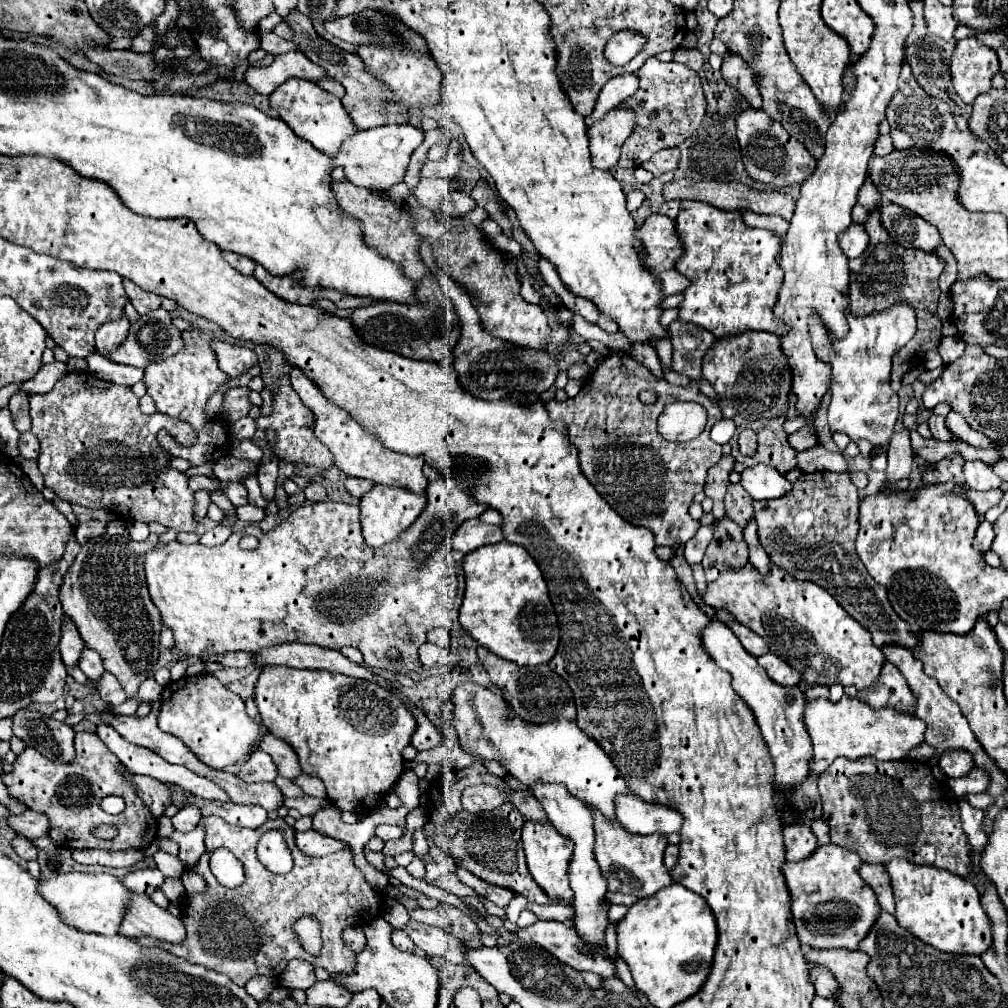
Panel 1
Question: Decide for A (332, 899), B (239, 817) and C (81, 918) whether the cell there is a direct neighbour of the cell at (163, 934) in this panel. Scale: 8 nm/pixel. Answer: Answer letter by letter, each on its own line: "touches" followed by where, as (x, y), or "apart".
A: touches (164, 940)
B: apart
C: touches (124, 912)

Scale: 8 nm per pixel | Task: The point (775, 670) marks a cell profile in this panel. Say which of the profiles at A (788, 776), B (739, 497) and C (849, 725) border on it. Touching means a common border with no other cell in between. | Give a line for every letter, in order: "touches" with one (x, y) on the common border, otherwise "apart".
A: touches (771, 678)
B: apart
C: apart

